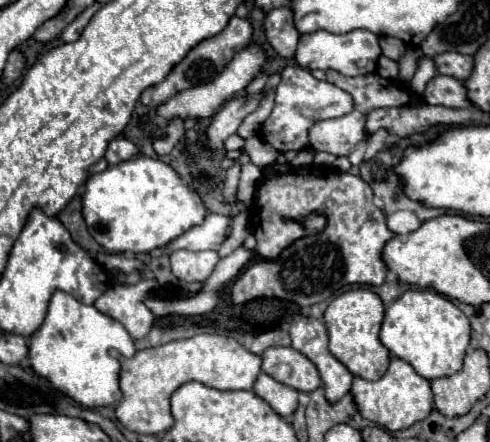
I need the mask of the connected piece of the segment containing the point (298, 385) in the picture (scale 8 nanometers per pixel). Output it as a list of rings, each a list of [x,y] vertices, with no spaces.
[[[272,346],[262,354],[262,372],[298,392],[316,390],[322,380],[316,366],[298,350]]]

